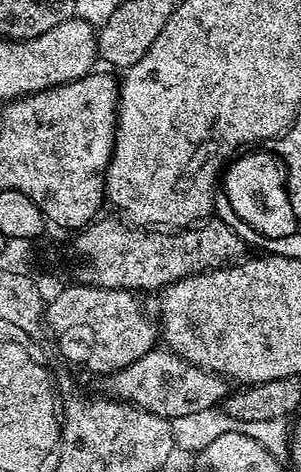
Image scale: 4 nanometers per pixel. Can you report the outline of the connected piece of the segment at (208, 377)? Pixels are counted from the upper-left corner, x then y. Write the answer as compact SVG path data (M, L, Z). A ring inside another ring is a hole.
M154 348L146 352L142 360L134 360L134 364L107 375L106 382L107 393L111 397L118 398L121 402L131 402L154 416L169 420L202 412L202 408L219 407L230 393L229 379L190 364L167 348Z

